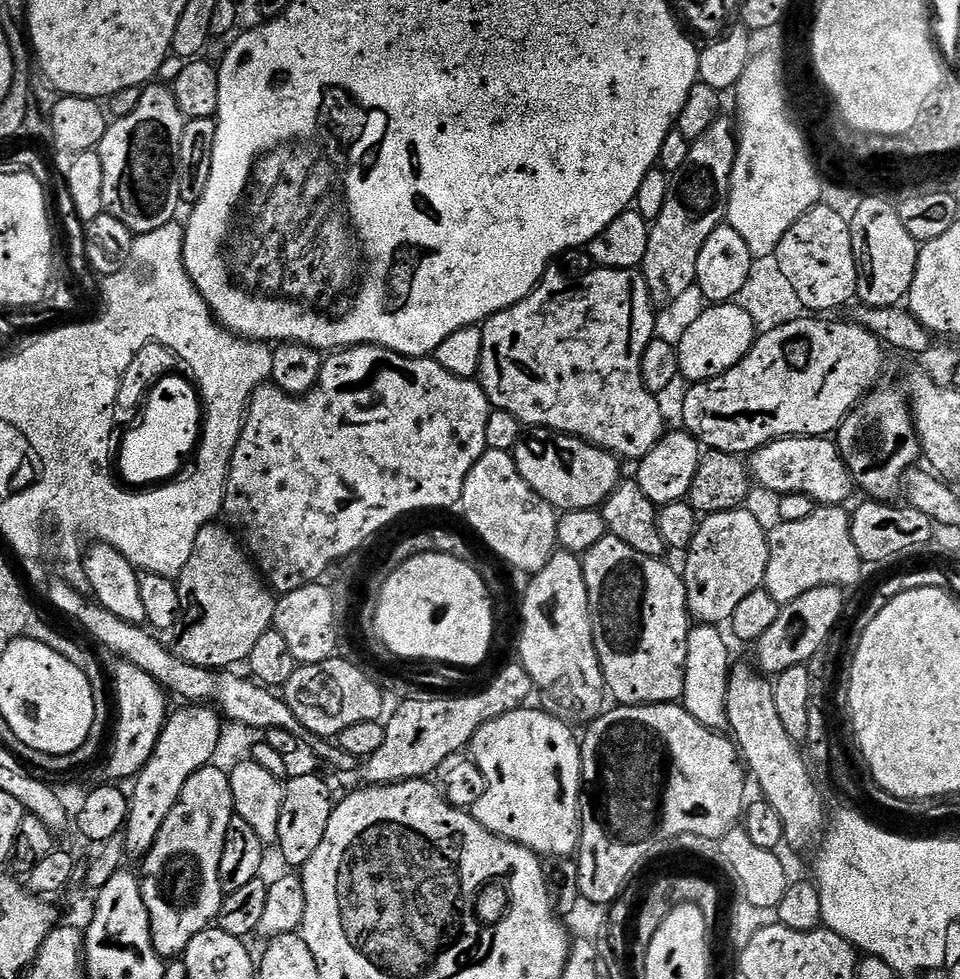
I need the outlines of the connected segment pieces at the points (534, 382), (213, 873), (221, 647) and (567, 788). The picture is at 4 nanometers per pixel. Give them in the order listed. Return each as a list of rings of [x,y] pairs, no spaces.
[[[556,266],[549,267],[544,274],[544,279],[537,284],[536,289],[522,302],[494,314],[482,325],[482,366],[478,383],[488,396],[488,403],[493,409],[501,408],[514,418],[520,420],[521,425],[535,426],[538,428],[552,428],[556,432],[564,432],[567,436],[581,436],[590,444],[597,444],[617,458],[625,461],[639,462],[650,450],[654,450],[657,442],[666,435],[664,428],[664,412],[660,409],[657,393],[651,392],[643,382],[643,354],[649,343],[656,336],[657,305],[653,303],[650,288],[642,271],[634,268],[601,268],[591,269],[585,276],[571,280],[564,272],[559,272]]]
[[[217,766],[198,770],[182,786],[182,794],[162,822],[158,838],[143,857],[140,889],[152,922],[154,950],[165,958],[176,958],[202,930],[213,927],[224,904],[225,890],[220,877],[222,850],[234,815],[234,798],[229,773]]]
[[[213,522],[202,526],[194,538],[194,554],[178,577],[182,627],[174,643],[176,655],[186,662],[217,670],[243,665],[258,638],[270,631],[276,619],[273,589],[262,579],[241,541],[225,528]]]
[[[525,706],[510,714],[502,714],[502,718],[486,722],[486,726],[474,734],[470,753],[484,775],[484,793],[477,798],[476,805],[471,805],[470,811],[472,817],[495,836],[521,844],[544,858],[568,858],[580,846],[580,740],[559,720],[559,715],[551,716],[532,707]]]

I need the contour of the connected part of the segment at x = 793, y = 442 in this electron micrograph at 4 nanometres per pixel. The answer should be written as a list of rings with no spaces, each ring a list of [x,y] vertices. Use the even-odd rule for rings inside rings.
[[[785,436],[751,453],[750,471],[759,487],[779,494],[806,494],[817,505],[847,505],[854,481],[839,448],[823,436]]]

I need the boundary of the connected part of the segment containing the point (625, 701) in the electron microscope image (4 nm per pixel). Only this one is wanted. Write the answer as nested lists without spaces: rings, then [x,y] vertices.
[[[606,535],[598,546],[583,553],[586,590],[592,603],[592,633],[602,666],[607,691],[617,705],[671,704],[684,695],[686,678],[686,642],[690,613],[684,577],[659,556],[638,554],[617,536]]]

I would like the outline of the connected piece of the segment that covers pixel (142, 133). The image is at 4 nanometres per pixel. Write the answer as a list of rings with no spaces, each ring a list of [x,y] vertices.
[[[157,82],[149,83],[147,87],[139,93],[139,95],[141,94],[140,101],[138,101],[121,120],[113,119],[111,123],[109,123],[106,134],[102,138],[98,149],[100,157],[102,158],[102,202],[104,203],[105,213],[114,218],[118,218],[118,222],[122,222],[133,234],[143,234],[150,230],[158,230],[158,226],[166,226],[167,224],[173,223],[173,221],[177,219],[176,211],[182,207],[180,198],[180,147],[182,146],[182,130],[186,123],[186,117],[183,110],[178,106],[176,96],[172,93],[171,87],[164,85],[163,88],[162,85],[156,83]]]

